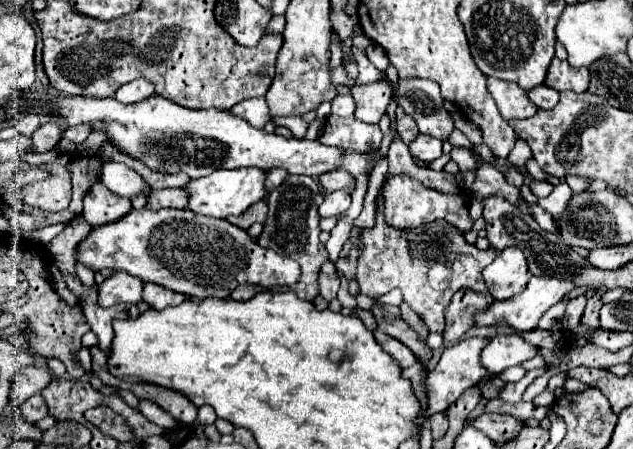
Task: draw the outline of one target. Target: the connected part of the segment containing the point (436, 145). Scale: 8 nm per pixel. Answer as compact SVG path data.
M420 134L414 140L414 144L410 144L410 152L412 152L412 156L416 156L420 160L432 162L442 154L442 140L434 140L432 136L422 136Z

